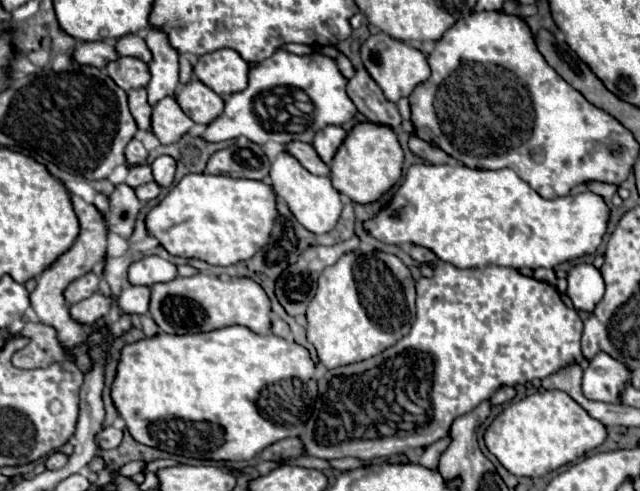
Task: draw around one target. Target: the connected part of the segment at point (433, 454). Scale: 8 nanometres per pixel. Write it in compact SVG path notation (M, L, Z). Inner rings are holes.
M446 436L437 442L434 442L430 446L427 447L427 450L424 450L423 455L419 463L423 466L427 466L427 468L433 468L433 470L438 469L438 460L441 455L441 452L446 450L451 442L451 438Z

